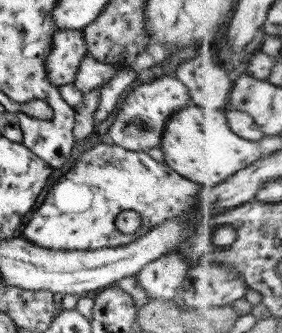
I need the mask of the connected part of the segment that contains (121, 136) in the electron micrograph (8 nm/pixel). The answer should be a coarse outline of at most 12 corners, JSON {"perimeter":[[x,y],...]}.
{"perimeter":[[163,75],[142,83],[114,113],[113,145],[157,147],[169,115],[190,104]]}

